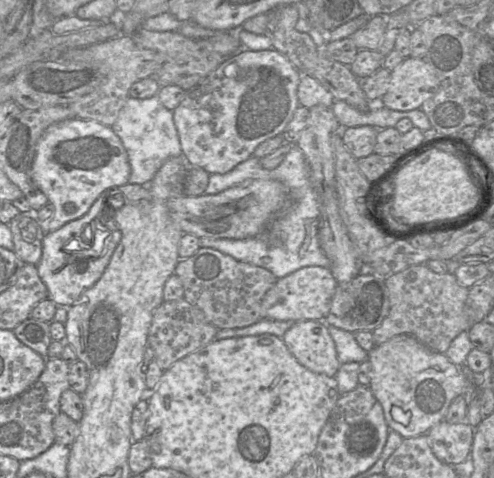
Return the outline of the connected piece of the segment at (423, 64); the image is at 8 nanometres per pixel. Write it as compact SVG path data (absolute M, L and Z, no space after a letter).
M405 58L393 71L391 71L391 80L386 94L378 103L374 105L383 105L395 111L410 111L421 108L422 104L430 99L438 90L439 78L435 69L423 58Z

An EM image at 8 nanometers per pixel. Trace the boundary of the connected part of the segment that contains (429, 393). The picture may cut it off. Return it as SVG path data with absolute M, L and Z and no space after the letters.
M397 335L368 352L371 364L369 389L379 401L384 418L390 430L399 433L404 439L426 434L441 422L451 402L458 396L471 397L478 387L462 373L458 365L451 362L444 353L434 351L410 335Z

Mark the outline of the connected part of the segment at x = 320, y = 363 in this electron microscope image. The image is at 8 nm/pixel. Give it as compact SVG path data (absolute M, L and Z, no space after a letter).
M325 321L295 322L282 340L295 359L308 370L329 377L336 375L341 364Z

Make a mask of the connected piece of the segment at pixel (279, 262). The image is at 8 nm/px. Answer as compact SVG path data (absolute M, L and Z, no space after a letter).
M294 145L283 162L274 169L265 169L260 159L251 156L225 174L210 174L206 195L218 194L228 188L254 179L280 181L286 190L279 213L267 221L267 227L258 235L245 239L199 238L201 247L216 249L238 261L269 270L277 279L283 278L307 266L330 268L330 261L318 241L318 217L321 210L321 194L314 189L302 150Z

